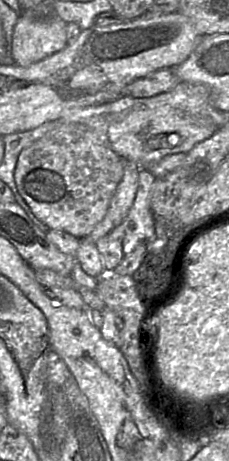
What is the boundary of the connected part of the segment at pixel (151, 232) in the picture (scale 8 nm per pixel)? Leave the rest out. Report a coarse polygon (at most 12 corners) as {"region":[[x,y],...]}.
{"region":[[140,169],[134,202],[108,236],[124,255],[140,243],[158,244],[151,210],[156,178]]}

